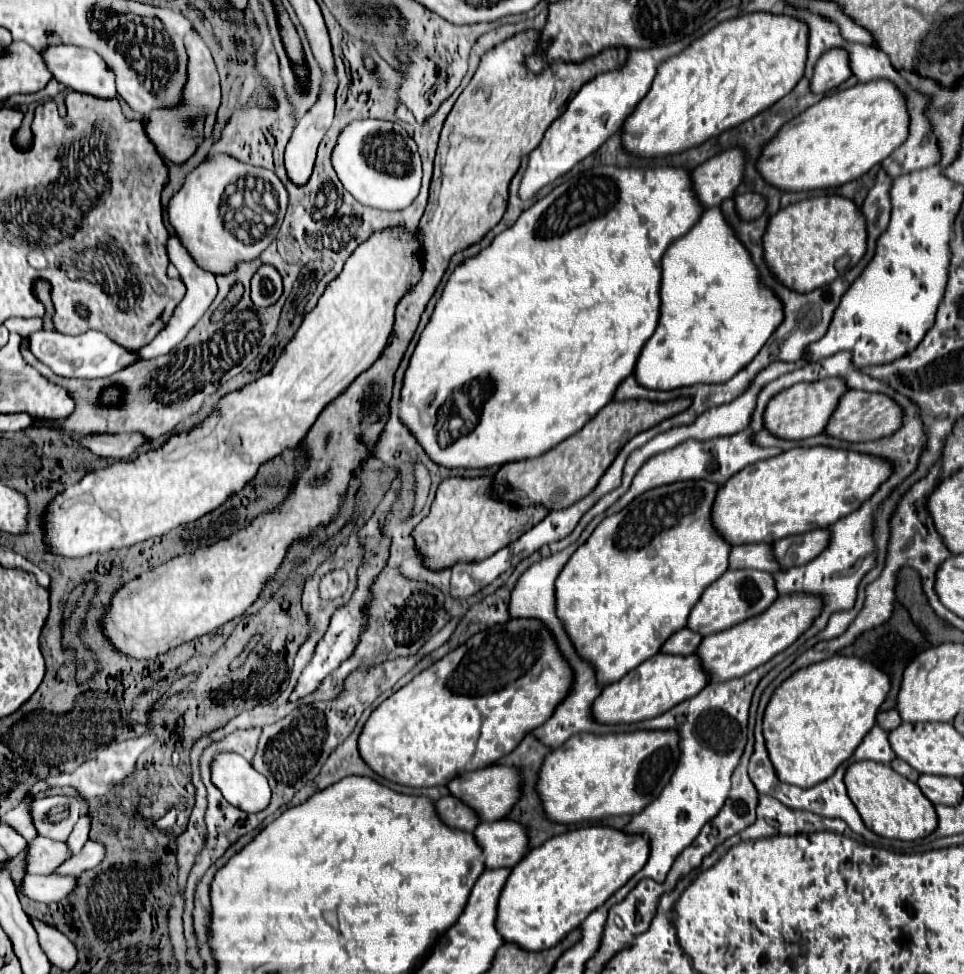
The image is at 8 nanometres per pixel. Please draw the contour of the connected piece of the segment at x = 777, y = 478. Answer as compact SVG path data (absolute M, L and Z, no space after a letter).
M826 446L792 448L770 460L750 464L748 468L732 476L732 480L724 482L720 486L720 492L716 494L716 504L712 504L712 524L716 524L716 532L720 532L720 536L726 536L724 540L728 540L728 544L732 546L760 542L772 544L786 536L804 534L814 528L826 528L842 516L854 512L866 498L876 492L876 488L890 476L890 472L892 468L886 460L868 454L832 450Z

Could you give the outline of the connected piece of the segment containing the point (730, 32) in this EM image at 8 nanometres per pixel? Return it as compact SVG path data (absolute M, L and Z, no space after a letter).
M754 12L718 24L708 34L694 40L678 56L668 58L658 66L650 92L622 124L622 148L630 156L638 158L662 158L696 148L706 140L720 136L784 98L804 76L806 52L808 28L804 22L790 16Z

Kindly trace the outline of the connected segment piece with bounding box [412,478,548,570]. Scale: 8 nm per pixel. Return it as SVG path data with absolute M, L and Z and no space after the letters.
M448 478L438 486L430 514L412 530L412 538L426 568L446 570L456 562L480 562L518 540L520 534L528 532L548 514L542 506L518 508L494 500L490 496L490 486L492 478Z

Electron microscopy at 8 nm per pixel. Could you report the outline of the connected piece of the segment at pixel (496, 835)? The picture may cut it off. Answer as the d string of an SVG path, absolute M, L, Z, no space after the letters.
M480 822L472 834L476 836L480 848L484 848L486 870L512 868L528 854L526 828L516 822Z

